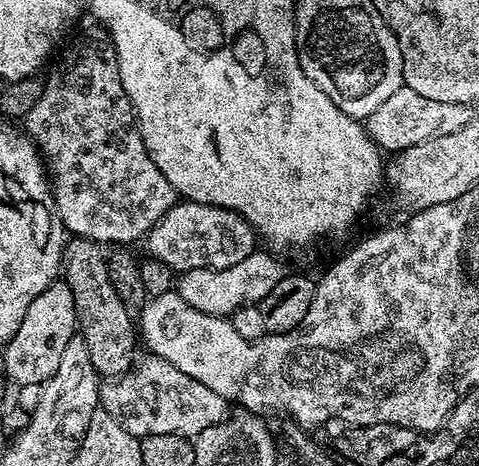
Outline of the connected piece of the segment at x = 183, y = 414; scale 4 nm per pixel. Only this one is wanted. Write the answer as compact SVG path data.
M146 354L143 360L135 359L122 376L107 379L101 385L100 408L120 421L128 434L139 438L152 434L193 438L228 415L228 401L216 390L208 390L204 382L180 374L172 362L164 362L164 358L153 354Z

